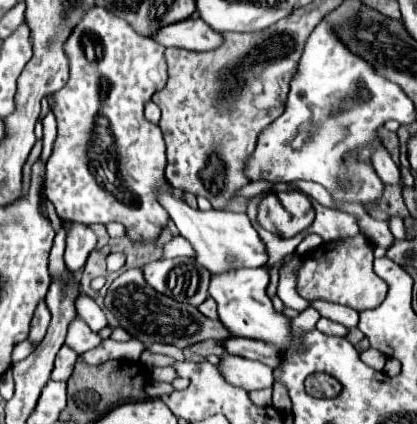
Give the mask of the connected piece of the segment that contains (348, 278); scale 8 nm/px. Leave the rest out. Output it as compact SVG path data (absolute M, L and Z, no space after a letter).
M359 232L355 238L321 244L315 252L307 254L297 270L297 292L305 300L327 300L361 312L383 302L387 284L373 272L373 244Z

